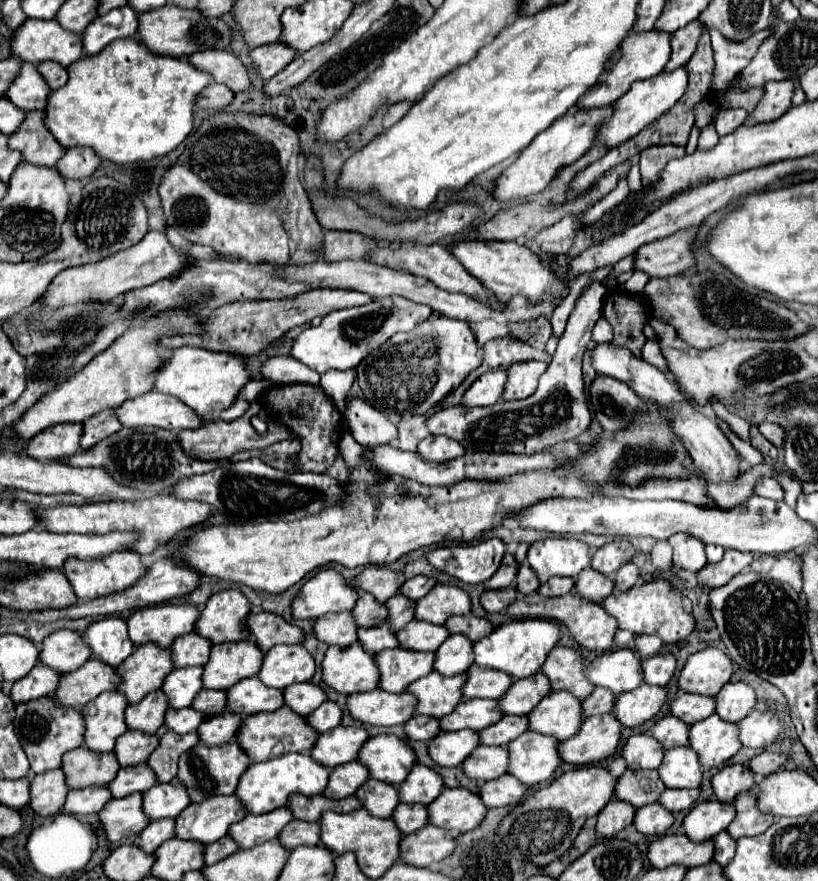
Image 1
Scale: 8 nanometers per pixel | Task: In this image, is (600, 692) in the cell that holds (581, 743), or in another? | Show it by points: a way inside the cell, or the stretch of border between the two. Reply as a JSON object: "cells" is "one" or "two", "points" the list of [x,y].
{"cells":"two","points":[[584,718],[593,715],[602,715],[613,712]]}

